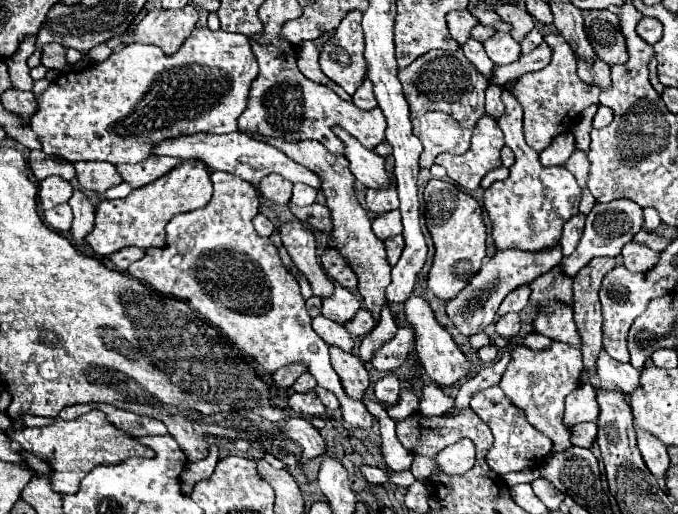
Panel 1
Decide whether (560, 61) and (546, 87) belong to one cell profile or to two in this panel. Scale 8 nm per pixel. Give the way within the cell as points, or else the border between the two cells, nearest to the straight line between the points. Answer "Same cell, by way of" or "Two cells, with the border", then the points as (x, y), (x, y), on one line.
Same cell, by way of (561, 78)

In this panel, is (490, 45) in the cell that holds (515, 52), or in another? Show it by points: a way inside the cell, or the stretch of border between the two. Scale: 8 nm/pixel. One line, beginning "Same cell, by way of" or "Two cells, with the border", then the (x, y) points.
Same cell, by way of (501, 50)

